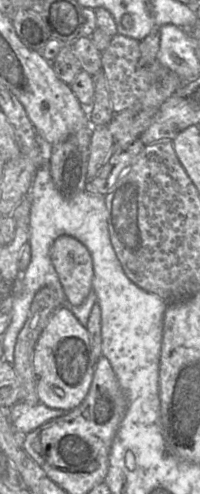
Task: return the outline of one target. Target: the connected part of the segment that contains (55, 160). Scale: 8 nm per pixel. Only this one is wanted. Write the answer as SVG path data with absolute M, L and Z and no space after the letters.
M91 130L70 135L52 146L48 167L59 193L72 199L85 192Z

